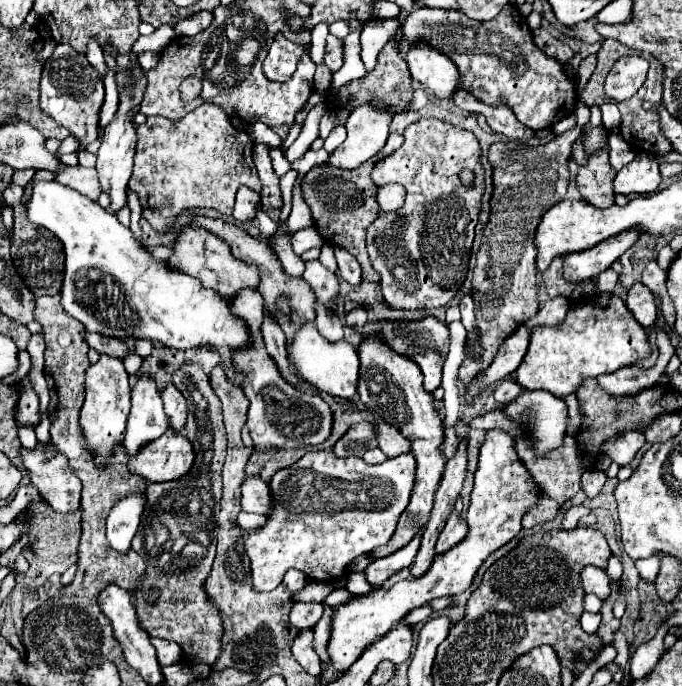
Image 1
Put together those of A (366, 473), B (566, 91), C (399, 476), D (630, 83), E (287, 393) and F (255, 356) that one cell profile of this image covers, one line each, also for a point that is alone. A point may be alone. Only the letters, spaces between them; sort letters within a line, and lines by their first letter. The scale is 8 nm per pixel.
A C
B
D
E F

